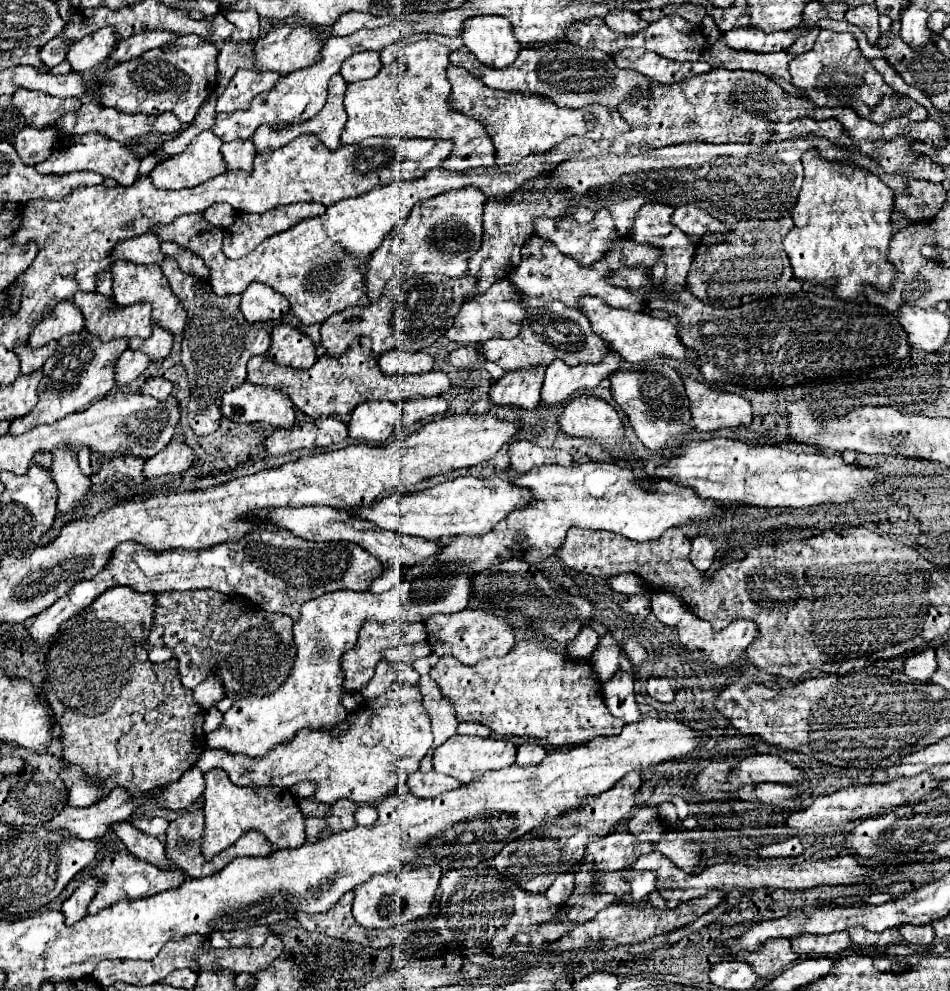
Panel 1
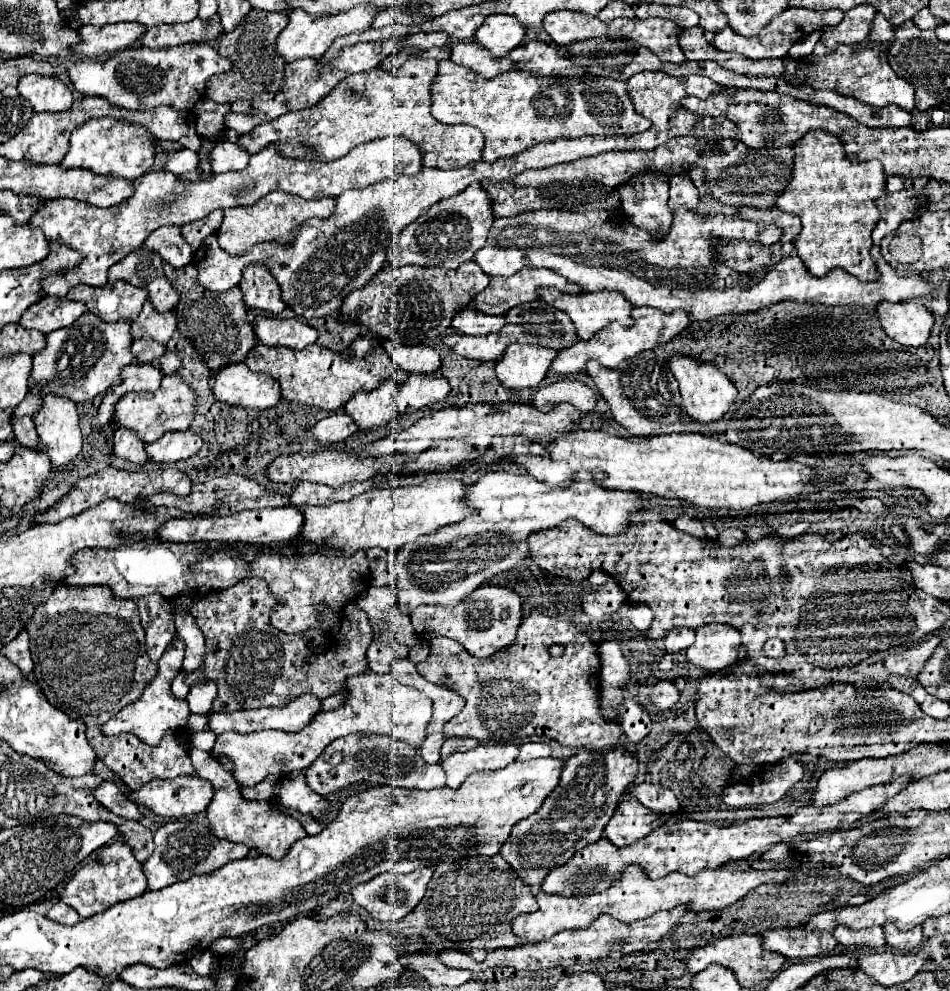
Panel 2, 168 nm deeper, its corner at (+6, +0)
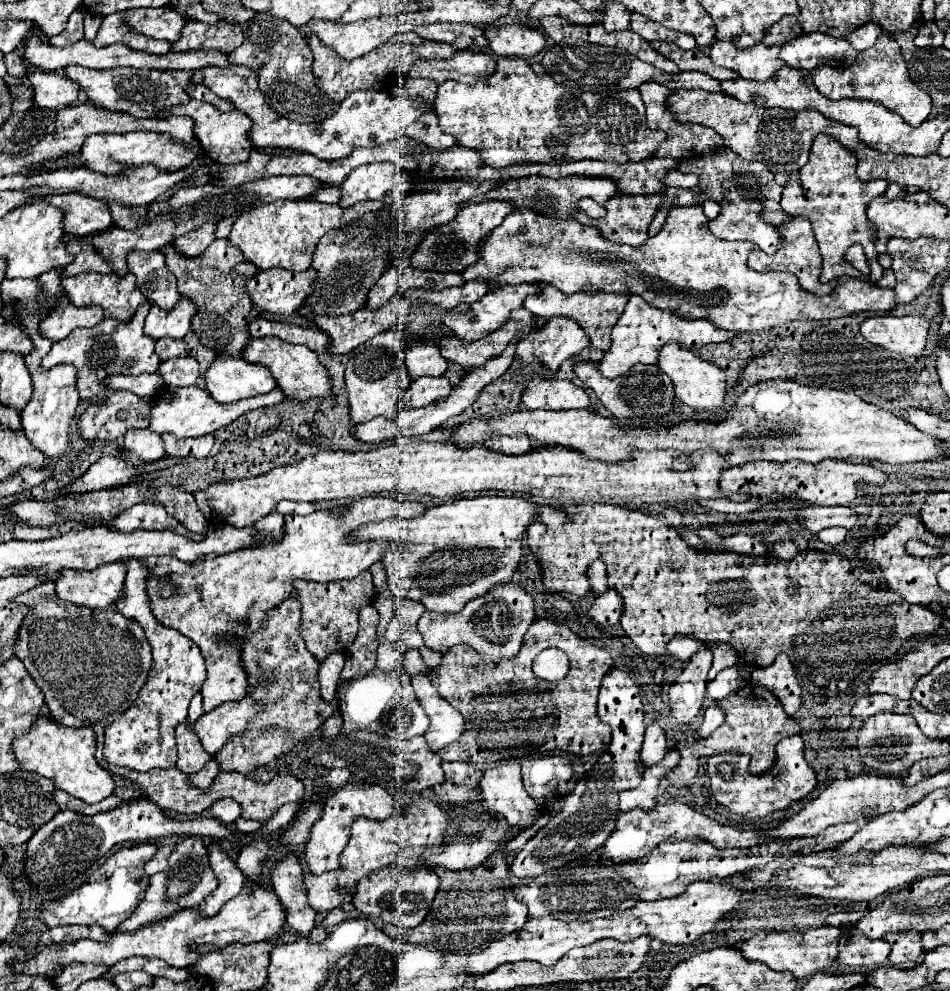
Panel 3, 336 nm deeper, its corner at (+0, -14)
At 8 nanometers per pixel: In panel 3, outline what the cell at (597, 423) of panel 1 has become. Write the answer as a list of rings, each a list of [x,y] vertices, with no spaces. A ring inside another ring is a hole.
[[[534,376],[528,380],[522,402],[528,410],[580,410],[590,406],[590,398],[580,386],[572,384],[570,380],[556,380],[544,376]]]

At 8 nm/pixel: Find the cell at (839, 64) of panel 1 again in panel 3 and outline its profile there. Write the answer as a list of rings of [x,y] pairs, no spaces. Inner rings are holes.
[[[888,32],[876,40],[876,44],[856,58],[856,62],[848,68],[832,68],[832,66],[818,66],[812,70],[812,78],[820,94],[826,98],[856,98],[856,100],[874,100],[884,104],[888,110],[900,114],[910,126],[920,126],[932,110],[932,98],[920,90],[908,76],[906,62],[902,58],[898,42],[890,38]]]

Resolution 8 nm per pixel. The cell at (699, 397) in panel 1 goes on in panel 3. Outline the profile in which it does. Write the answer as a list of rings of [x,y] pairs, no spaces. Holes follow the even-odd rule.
[[[666,342],[666,346],[660,348],[660,354],[658,354],[658,368],[666,376],[670,376],[676,398],[680,398],[684,404],[698,410],[708,410],[708,412],[716,412],[718,408],[724,406],[724,394],[726,394],[724,372],[716,364],[702,360],[692,350],[682,348],[678,342]]]

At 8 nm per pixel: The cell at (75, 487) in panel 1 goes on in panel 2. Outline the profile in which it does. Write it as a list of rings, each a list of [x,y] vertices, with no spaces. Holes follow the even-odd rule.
[[[46,394],[42,410],[34,414],[34,424],[40,436],[38,450],[48,454],[56,470],[64,470],[82,450],[76,406],[68,398],[64,400]]]

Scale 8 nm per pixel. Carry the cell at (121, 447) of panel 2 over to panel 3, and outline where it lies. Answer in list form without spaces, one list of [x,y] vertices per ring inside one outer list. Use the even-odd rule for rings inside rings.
[[[128,430],[124,436],[124,448],[130,456],[140,458],[144,462],[156,462],[164,458],[164,442],[162,436],[158,436],[152,430]]]

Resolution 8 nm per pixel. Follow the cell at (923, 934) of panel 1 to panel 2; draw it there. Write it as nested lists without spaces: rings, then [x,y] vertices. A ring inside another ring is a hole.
[[[886,924],[884,934],[886,934],[886,942],[892,948],[898,948],[902,952],[916,948],[922,942],[922,926],[916,926],[914,930],[908,930],[908,932],[900,932],[894,924]]]

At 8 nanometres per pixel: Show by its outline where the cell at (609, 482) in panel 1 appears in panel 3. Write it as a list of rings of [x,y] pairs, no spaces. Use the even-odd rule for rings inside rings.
[[[476,496],[428,506],[424,514],[410,520],[390,518],[364,524],[348,536],[348,542],[390,542],[382,564],[394,596],[416,600],[426,610],[458,612],[466,602],[484,596],[514,574],[522,558],[524,532],[536,520],[550,530],[560,530],[568,516],[548,504],[534,504],[526,498]]]

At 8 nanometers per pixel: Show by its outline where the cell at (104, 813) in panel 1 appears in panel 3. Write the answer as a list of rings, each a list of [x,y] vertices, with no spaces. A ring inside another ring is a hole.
[[[224,798],[224,800],[218,800],[212,804],[210,814],[224,824],[232,824],[232,822],[236,822],[236,818],[240,818],[240,804],[232,798]]]

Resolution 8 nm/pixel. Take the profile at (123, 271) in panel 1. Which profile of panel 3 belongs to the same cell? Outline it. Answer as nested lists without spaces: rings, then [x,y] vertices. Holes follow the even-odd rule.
[[[132,250],[128,254],[128,268],[136,276],[138,286],[148,302],[172,310],[180,300],[176,290],[176,276],[168,270],[164,254],[160,250],[140,254],[140,250]]]

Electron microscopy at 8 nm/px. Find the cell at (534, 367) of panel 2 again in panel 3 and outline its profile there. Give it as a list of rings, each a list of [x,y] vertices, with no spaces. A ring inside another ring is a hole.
[[[552,316],[540,332],[518,342],[516,356],[528,364],[540,362],[548,368],[548,374],[554,374],[564,360],[578,356],[588,344],[590,338],[576,320]]]

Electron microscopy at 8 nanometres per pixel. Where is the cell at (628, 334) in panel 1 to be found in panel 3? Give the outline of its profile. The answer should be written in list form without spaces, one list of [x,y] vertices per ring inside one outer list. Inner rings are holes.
[[[538,284],[540,286],[540,294],[532,294],[524,300],[524,308],[532,314],[538,316],[568,316],[574,318],[584,332],[590,336],[590,344],[596,346],[602,352],[610,350],[610,332],[612,326],[618,322],[620,314],[624,312],[624,306],[628,302],[628,294],[606,294],[606,292],[596,292],[596,294],[586,294],[586,292],[576,292],[576,294],[564,294],[560,290],[556,290],[554,286],[548,284]]]

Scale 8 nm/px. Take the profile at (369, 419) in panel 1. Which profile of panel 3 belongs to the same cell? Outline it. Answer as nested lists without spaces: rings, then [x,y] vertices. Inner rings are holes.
[[[394,328],[394,330],[386,330],[382,334],[376,334],[374,338],[364,342],[364,346],[356,348],[350,354],[344,378],[346,378],[348,400],[350,400],[352,422],[360,424],[360,422],[368,422],[376,416],[396,418],[400,398],[410,386],[410,376],[404,366],[404,356],[406,356],[406,346],[404,346],[402,328]]]

